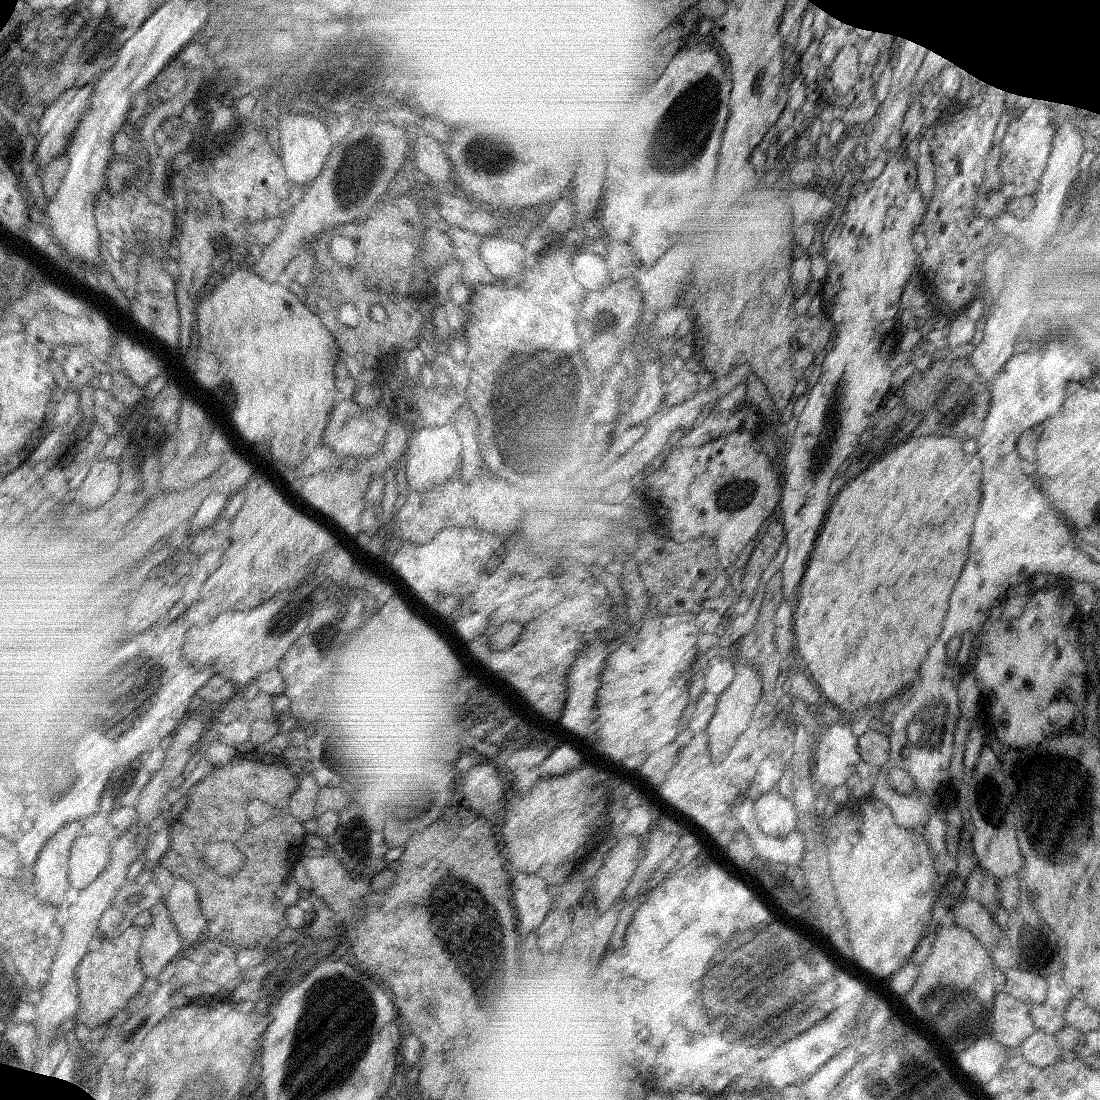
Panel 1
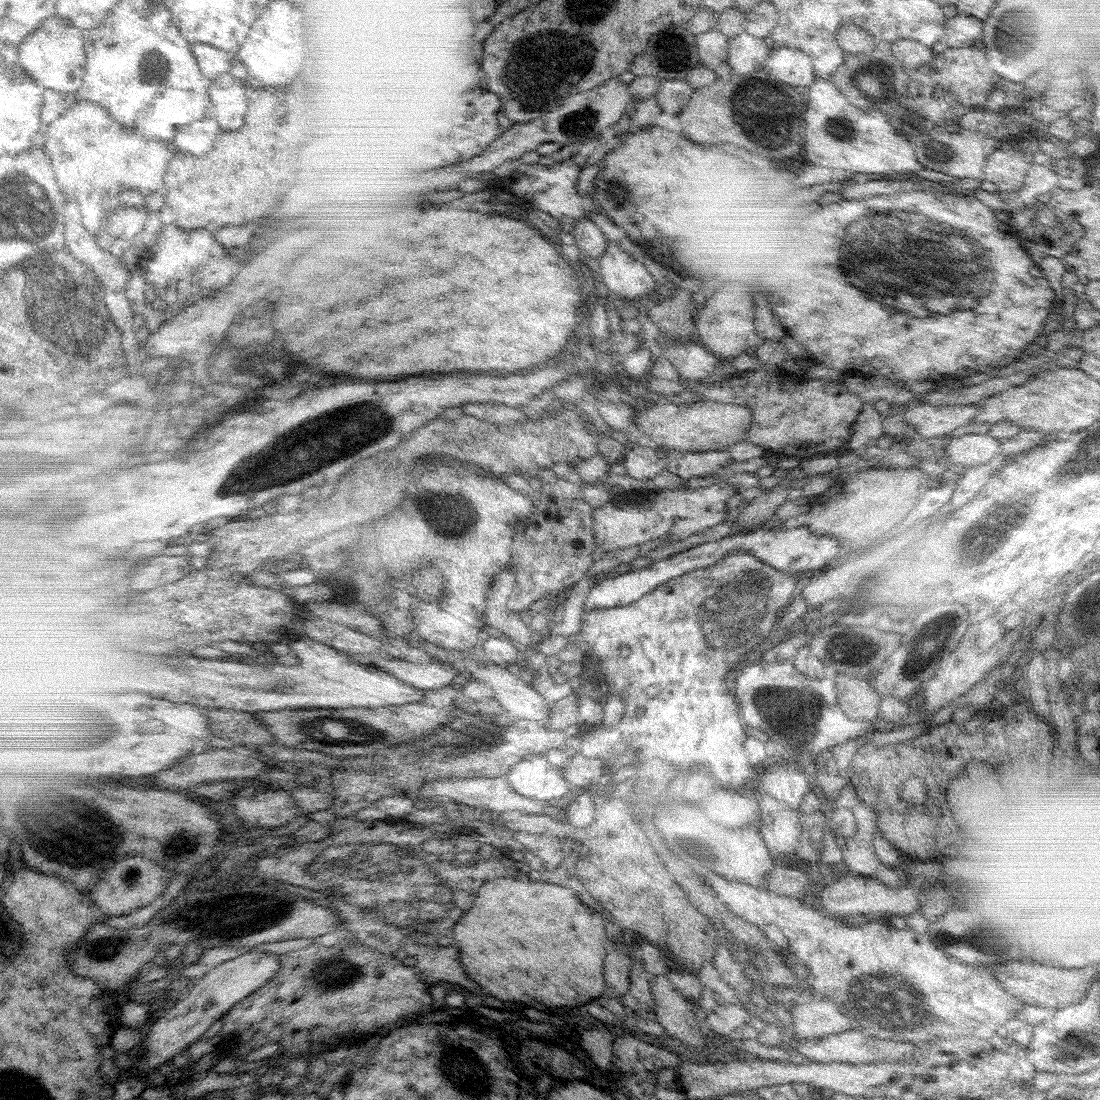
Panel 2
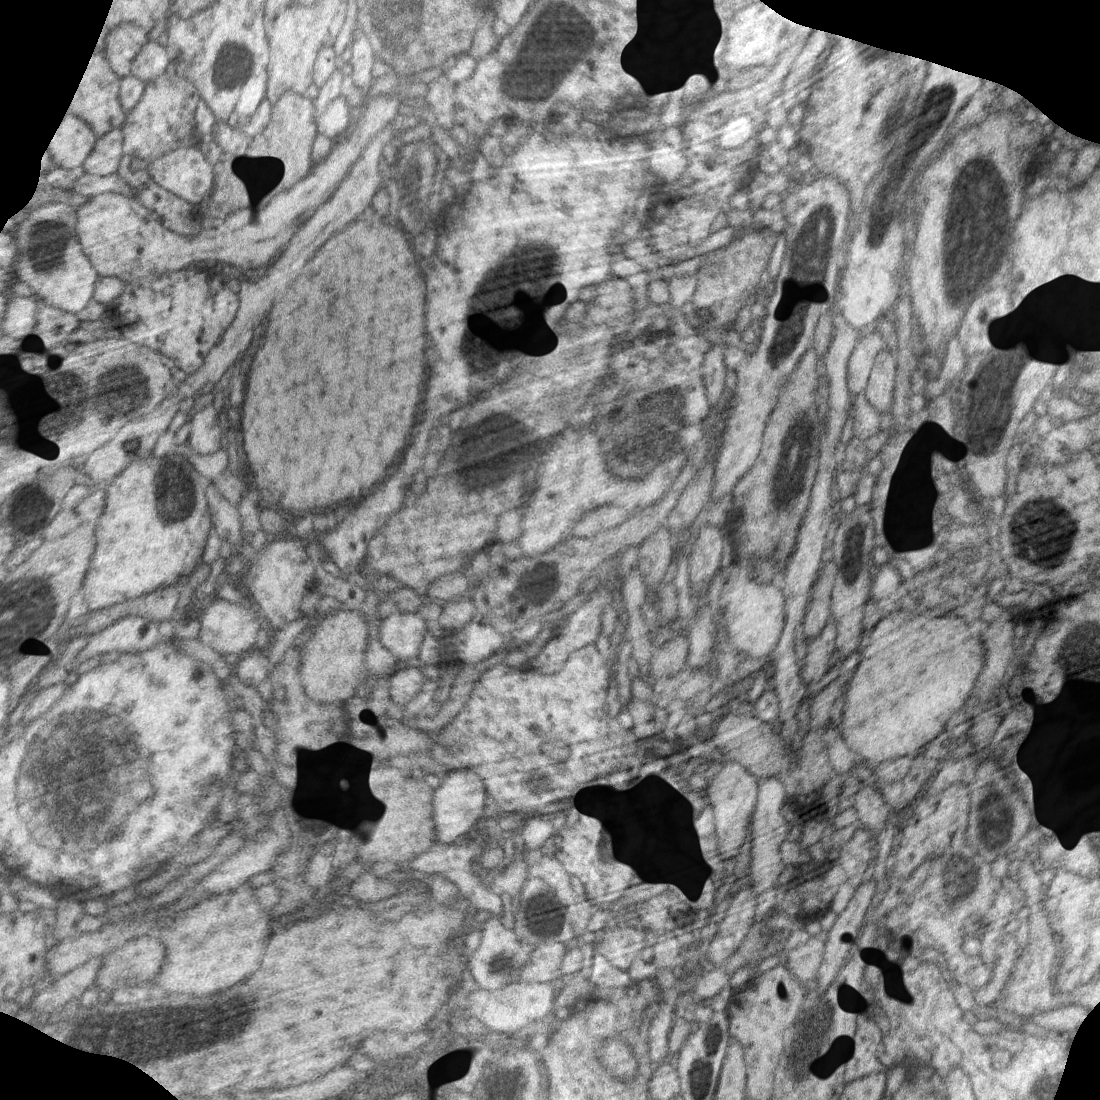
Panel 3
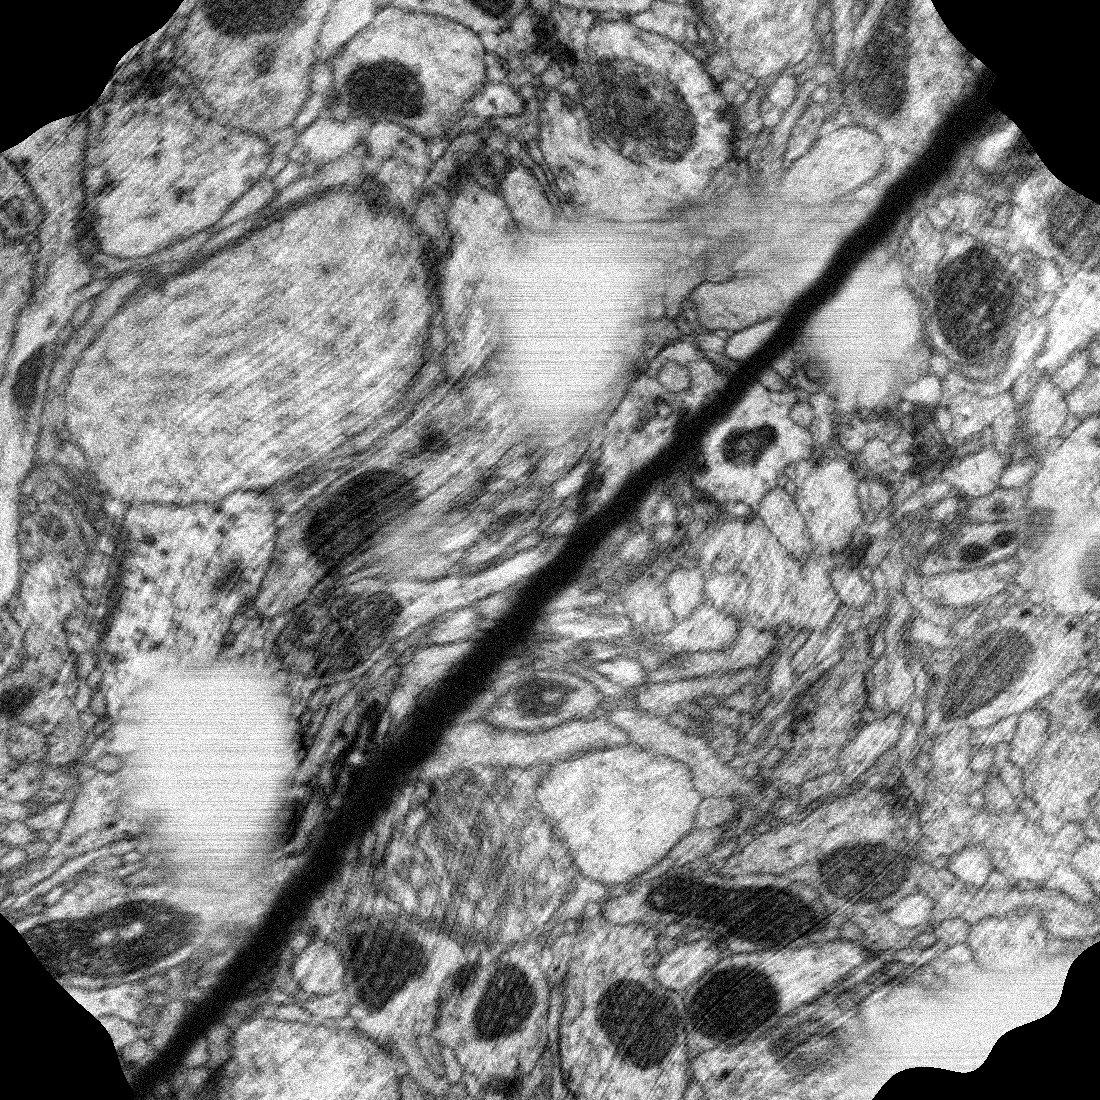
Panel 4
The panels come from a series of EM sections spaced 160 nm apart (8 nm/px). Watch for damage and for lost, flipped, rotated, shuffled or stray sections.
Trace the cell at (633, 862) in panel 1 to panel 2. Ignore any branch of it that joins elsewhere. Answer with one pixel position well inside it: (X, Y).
(937, 421)

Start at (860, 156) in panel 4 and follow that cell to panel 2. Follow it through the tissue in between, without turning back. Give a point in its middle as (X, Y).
(1065, 400)

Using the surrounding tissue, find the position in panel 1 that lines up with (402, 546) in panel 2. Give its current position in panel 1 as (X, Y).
(728, 462)

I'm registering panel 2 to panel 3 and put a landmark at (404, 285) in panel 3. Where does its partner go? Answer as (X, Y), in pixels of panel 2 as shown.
(320, 349)

